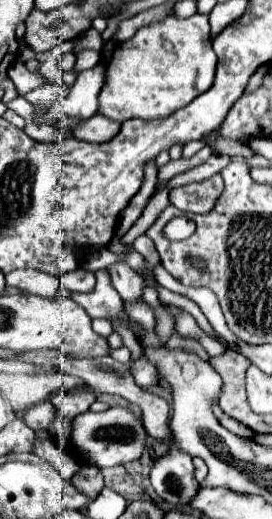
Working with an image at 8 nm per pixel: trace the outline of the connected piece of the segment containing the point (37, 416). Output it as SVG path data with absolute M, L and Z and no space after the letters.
M40 403L24 415L30 429L48 429L48 421L52 421L52 403Z

